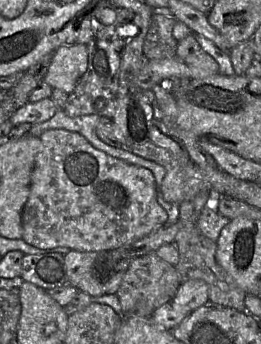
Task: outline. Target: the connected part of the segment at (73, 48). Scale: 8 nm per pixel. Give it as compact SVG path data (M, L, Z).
M81 43L62 45L52 53L51 62L44 81L52 89L70 94L88 65L87 47Z

